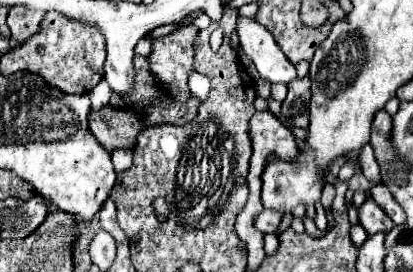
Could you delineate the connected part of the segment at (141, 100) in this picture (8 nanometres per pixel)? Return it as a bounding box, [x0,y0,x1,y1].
[111,57,199,125]

